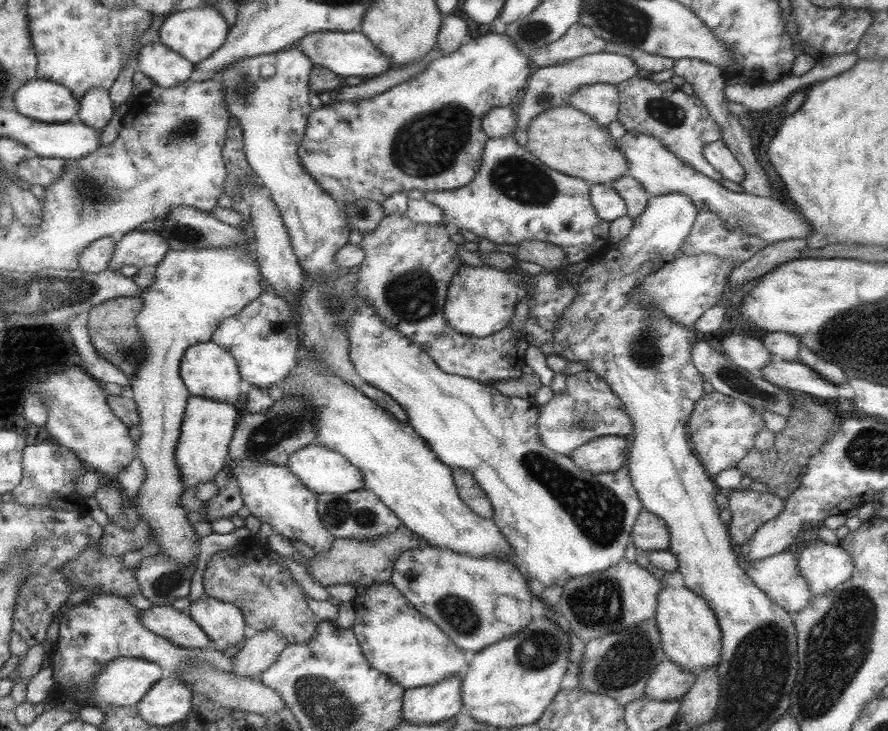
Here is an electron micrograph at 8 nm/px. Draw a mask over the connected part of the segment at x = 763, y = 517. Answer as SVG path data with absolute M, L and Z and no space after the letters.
M747 489L730 493L727 509L732 512L732 521L727 529L735 547L748 542L760 525L782 512L784 505L785 499L766 491Z

